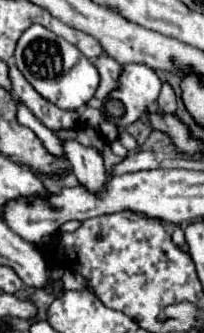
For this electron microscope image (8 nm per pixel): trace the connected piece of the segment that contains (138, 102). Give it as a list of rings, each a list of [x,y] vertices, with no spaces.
[[[143,63],[125,65],[119,77],[121,91],[111,91],[103,99],[105,119],[121,127],[139,121],[139,117],[151,107],[151,103],[157,101],[161,85],[161,79],[151,67]]]

